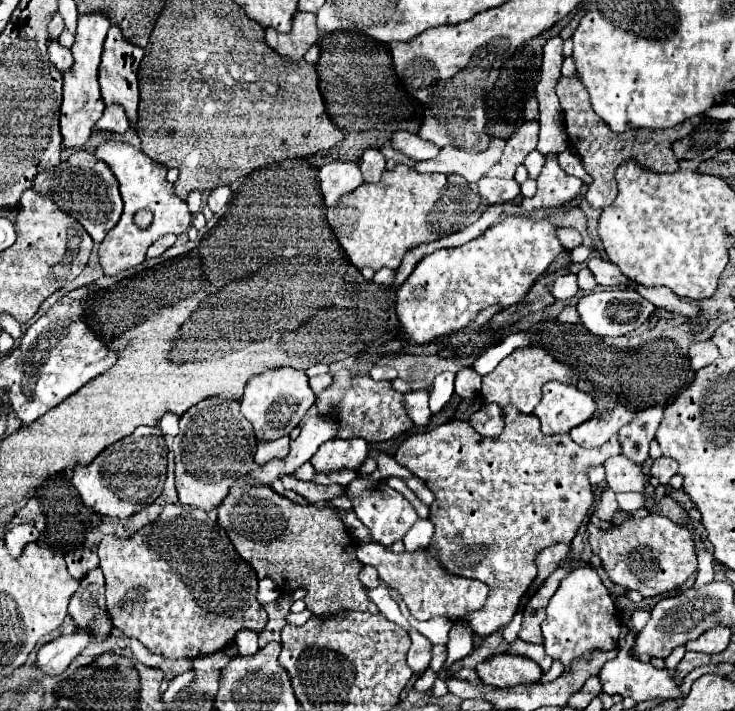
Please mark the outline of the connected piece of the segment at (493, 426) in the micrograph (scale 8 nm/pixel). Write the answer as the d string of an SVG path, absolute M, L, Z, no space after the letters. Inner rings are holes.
M484 404L476 414L470 416L468 422L478 434L490 436L490 438L496 438L504 430L504 422L502 422L498 404Z

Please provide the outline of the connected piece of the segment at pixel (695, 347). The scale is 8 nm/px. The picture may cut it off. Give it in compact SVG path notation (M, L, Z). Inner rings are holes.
M711 339L700 342L693 342L689 348L688 359L690 360L690 369L696 371L710 365L719 356L717 346Z

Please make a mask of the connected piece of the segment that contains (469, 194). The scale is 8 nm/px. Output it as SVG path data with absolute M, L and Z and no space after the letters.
M400 164L396 166L396 170L382 174L382 180L378 184L360 184L354 192L344 194L338 200L336 210L330 210L326 218L340 246L344 248L350 264L356 266L358 270L370 266L376 272L380 268L396 270L404 254L414 246L434 242L444 236L450 236L452 232L462 230L476 218L474 210L478 208L478 204L480 198L470 190L464 178L458 178L454 174L418 174L416 170Z

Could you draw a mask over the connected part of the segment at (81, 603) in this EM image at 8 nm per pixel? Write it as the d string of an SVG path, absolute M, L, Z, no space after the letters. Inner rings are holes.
M100 568L90 570L76 594L70 600L68 614L74 618L76 626L80 630L88 630L94 638L106 640L112 632L112 622L106 612L106 600L104 600L104 576Z

